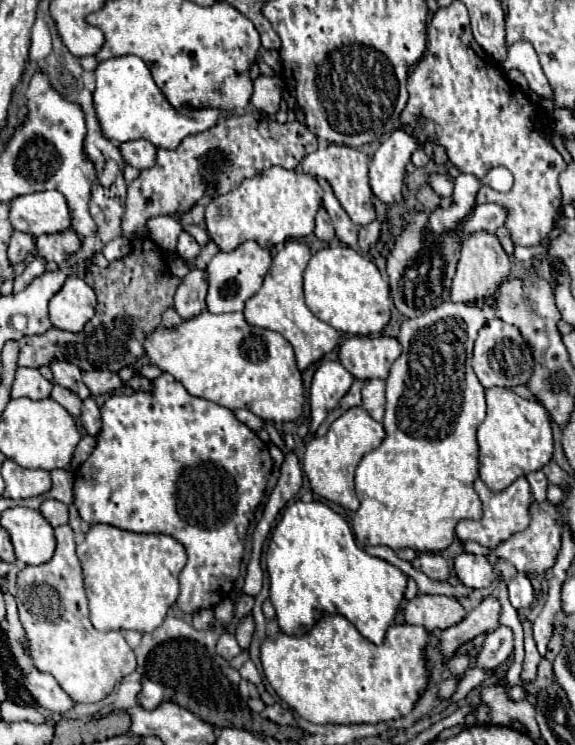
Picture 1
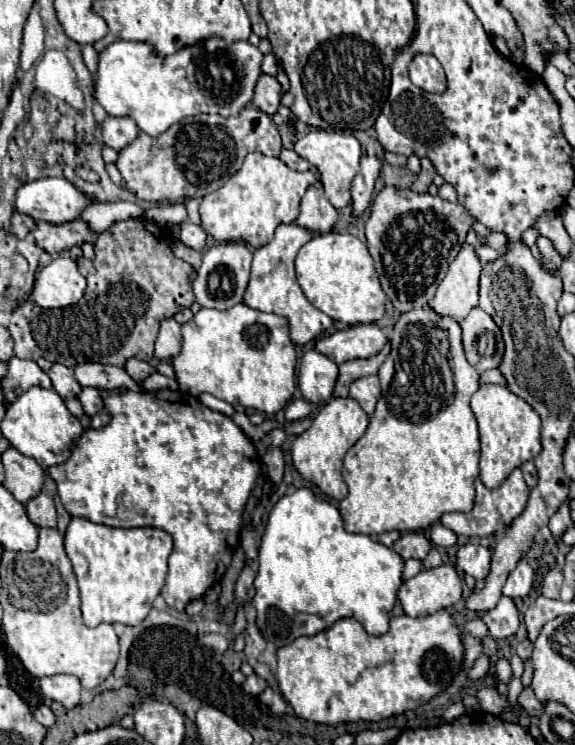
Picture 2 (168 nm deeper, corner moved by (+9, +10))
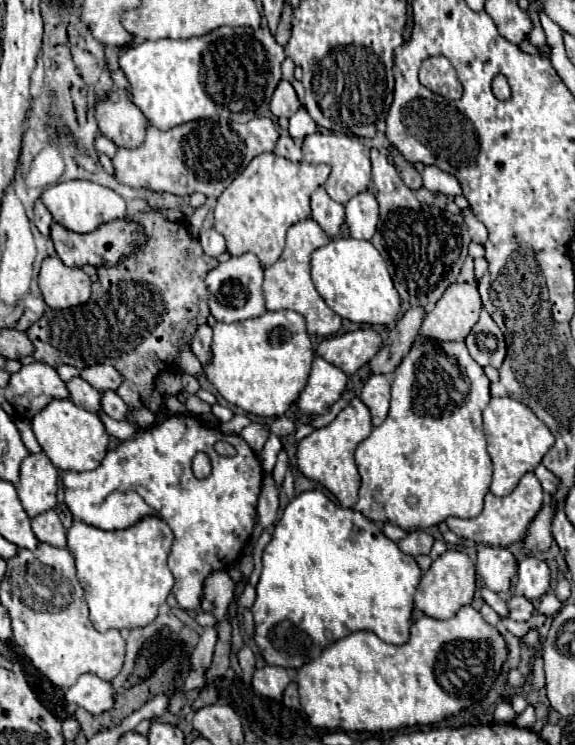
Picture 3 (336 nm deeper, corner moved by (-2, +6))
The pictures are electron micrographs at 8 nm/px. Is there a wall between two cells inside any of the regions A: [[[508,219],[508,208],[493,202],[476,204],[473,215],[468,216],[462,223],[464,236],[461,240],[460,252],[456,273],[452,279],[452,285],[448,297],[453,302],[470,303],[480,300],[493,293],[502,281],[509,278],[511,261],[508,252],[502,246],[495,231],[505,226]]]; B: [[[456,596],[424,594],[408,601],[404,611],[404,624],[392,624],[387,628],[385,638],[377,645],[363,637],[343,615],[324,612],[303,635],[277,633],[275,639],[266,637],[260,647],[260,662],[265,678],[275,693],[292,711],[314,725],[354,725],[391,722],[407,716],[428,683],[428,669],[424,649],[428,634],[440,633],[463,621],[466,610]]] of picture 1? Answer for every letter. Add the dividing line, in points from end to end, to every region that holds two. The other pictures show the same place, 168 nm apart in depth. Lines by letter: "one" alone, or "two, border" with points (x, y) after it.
A: two, border (494, 233), (489, 230), (480, 229), (464, 236)
B: two, border (404, 623), (422, 626), (428, 633)

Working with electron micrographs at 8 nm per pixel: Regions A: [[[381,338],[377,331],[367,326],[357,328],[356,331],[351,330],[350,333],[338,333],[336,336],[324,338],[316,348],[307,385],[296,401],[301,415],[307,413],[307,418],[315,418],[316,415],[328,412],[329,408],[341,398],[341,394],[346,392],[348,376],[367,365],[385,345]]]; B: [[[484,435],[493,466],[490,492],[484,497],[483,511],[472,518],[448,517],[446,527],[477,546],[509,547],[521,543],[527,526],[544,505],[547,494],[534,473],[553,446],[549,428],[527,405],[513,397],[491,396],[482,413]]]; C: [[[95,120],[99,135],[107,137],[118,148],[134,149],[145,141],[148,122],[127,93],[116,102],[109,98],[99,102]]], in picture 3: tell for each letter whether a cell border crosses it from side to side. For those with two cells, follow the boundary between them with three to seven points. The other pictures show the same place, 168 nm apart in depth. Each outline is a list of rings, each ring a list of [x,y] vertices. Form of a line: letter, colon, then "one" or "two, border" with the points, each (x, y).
A: two, border (315, 355), (322, 356), (347, 376)
B: two, border (533, 472), (527, 472), (503, 496), (490, 492)
C: one

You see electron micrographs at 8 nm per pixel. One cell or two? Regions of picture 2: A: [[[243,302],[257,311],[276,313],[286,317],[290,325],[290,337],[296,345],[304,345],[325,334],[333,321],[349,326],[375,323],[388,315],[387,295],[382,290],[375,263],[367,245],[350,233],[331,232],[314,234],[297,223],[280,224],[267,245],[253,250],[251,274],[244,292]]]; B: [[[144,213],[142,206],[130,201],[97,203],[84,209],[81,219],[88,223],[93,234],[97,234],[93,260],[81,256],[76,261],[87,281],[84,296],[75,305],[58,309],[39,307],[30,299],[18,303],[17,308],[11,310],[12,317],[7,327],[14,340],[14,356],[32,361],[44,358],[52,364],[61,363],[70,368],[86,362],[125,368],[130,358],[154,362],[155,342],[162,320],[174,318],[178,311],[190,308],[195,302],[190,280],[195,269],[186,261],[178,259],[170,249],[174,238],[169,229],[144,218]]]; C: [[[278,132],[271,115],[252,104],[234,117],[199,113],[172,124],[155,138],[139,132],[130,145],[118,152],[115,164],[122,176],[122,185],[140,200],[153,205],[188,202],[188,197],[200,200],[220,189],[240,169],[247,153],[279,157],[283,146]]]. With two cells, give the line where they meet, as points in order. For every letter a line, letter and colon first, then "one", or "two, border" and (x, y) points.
A: two, border (314, 234), (296, 253), (294, 259), (296, 280), (303, 294), (333, 320)
B: two, border (143, 218), (128, 217), (115, 220), (97, 234)
C: one

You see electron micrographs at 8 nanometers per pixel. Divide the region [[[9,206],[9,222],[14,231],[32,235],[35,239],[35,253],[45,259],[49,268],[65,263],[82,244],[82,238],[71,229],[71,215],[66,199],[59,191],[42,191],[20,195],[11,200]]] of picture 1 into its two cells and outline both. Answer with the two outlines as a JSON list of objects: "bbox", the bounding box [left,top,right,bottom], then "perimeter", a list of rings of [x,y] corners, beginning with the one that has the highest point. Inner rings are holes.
[{"bbox":[8,191,71,239],"perimeter":[[[59,191],[20,195],[8,206],[9,222],[14,231],[32,235],[34,239],[71,229],[69,206]]]},{"bbox":[35,230,82,268],"perimeter":[[[74,230],[43,234],[35,239],[35,253],[45,259],[49,268],[65,263],[82,244],[82,238]]]}]

